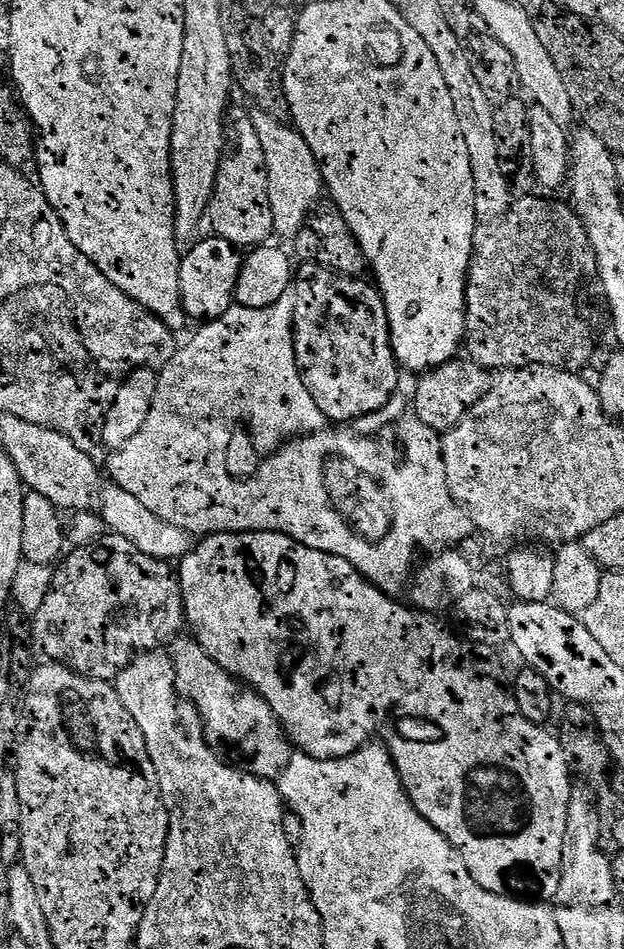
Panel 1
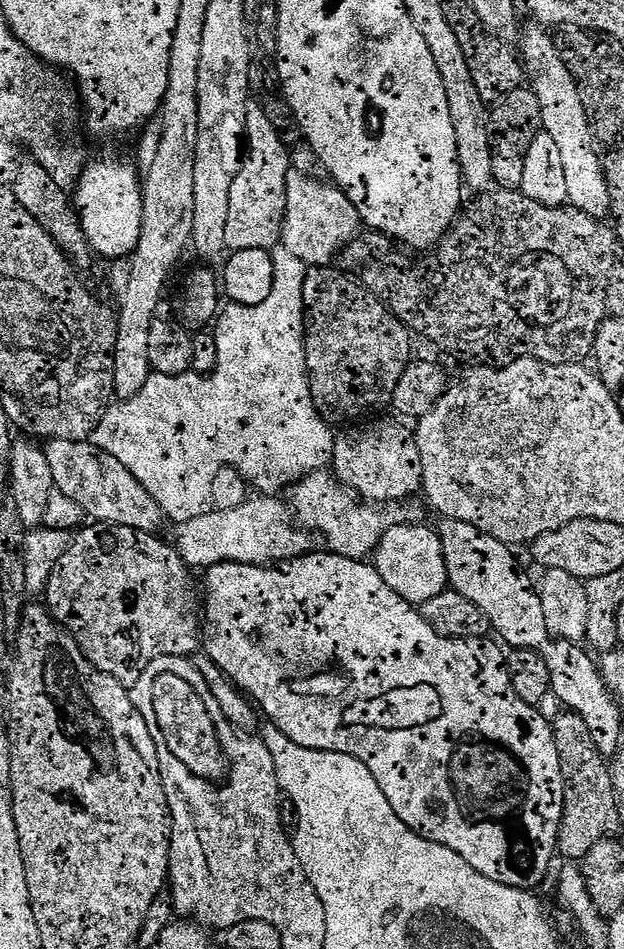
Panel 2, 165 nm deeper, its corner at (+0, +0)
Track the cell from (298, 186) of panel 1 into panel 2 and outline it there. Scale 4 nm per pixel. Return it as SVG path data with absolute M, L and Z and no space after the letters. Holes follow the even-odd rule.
M289 171L286 178L286 206L284 207L284 230L282 246L290 250L302 262L314 268L331 265L340 253L357 239L362 221L354 202L332 183Z

